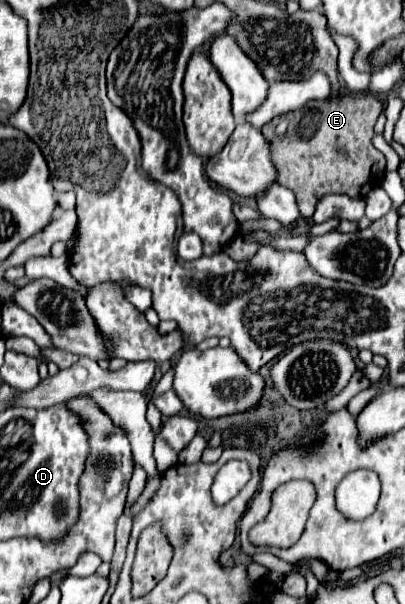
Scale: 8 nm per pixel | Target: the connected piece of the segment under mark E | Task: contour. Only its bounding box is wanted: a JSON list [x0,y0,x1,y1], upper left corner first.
[263,92,385,220]

